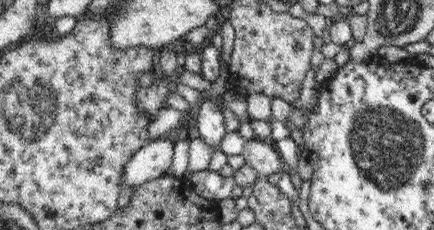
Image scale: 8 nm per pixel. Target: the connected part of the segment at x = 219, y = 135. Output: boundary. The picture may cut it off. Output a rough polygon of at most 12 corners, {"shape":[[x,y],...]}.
{"shape":[[203,100],[194,116],[201,139],[218,151],[229,134],[223,114]]}

